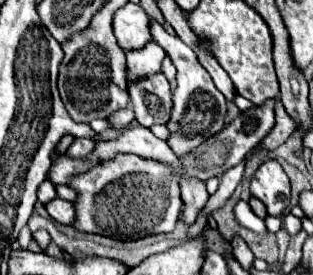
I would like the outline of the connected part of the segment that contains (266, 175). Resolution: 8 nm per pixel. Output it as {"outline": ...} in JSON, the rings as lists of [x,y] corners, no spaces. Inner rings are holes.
{"outline":[[[267,160],[257,168],[251,180],[251,194],[267,206],[269,216],[285,212],[289,206],[289,178],[277,160]]]}

